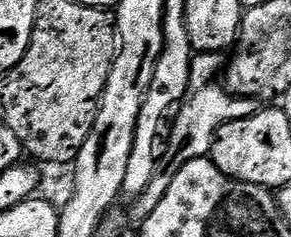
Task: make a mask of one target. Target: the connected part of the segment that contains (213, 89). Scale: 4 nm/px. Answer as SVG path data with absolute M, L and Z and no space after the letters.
M199 53L194 56L189 76L189 90L173 124L167 151L159 163L155 179L151 179L151 187L147 187L147 191L138 201L132 202L131 209L137 219L149 217L151 211L159 207L159 199L163 199L163 195L167 195L167 187L171 187L171 179L175 179L175 175L179 175L179 171L187 163L191 163L191 159L209 157L212 154L213 140L219 127L223 127L229 121L247 119L257 113L258 102L247 97L233 96L219 80L222 73L222 54Z

